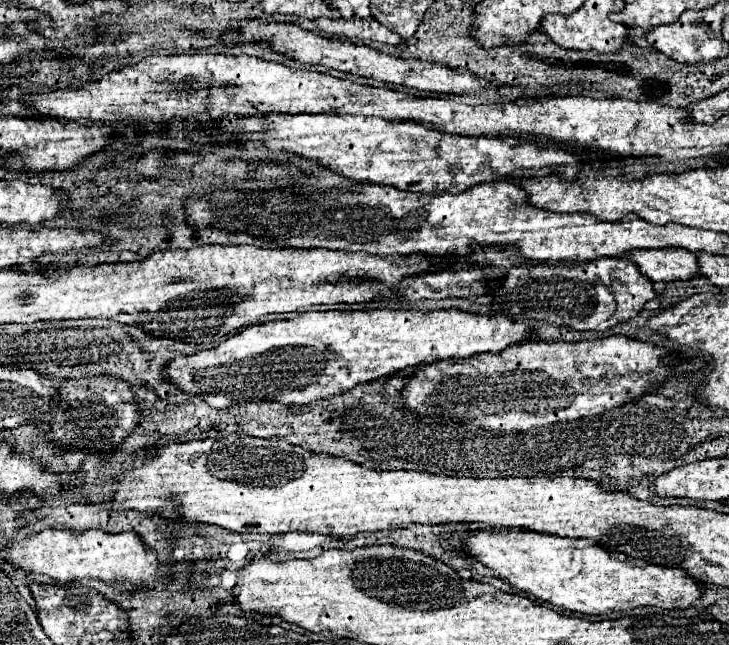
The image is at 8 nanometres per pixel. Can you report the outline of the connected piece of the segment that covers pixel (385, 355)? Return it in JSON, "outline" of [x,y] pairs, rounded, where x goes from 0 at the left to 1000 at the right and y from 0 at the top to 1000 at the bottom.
{"outline":[[[486,481],[486,484],[420,484],[406,490],[403,496],[379,496],[379,499],[365,499],[357,505],[340,505],[332,515],[316,521],[310,530],[305,530],[299,540],[294,543],[283,543],[274,549],[263,549],[263,552],[252,552],[244,549],[236,564],[230,571],[225,571],[225,580],[236,586],[236,592],[252,605],[261,608],[266,614],[274,614],[283,626],[288,626],[291,633],[313,633],[318,626],[326,623],[346,623],[346,620],[376,620],[376,623],[417,623],[417,626],[428,626],[436,617],[450,617],[455,611],[466,611],[472,605],[483,605],[488,595],[497,592],[508,592],[516,589],[521,583],[532,583],[557,571],[571,571],[576,564],[587,564],[587,561],[601,561],[601,558],[612,558],[612,555],[645,555],[650,549],[661,549],[661,546],[689,546],[691,540],[702,536],[702,533],[719,533],[722,527],[727,527],[730,518],[730,505],[722,499],[705,499],[697,496],[694,490],[664,490],[664,487],[647,487],[647,484],[636,484],[636,481],[587,481],[587,484],[576,484],[576,481]]]}

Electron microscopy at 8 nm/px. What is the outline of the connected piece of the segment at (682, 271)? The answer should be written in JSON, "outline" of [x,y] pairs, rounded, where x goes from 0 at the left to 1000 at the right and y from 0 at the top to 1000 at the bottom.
{"outline":[[[914,384],[914,388],[867,388],[859,391],[859,400],[867,403],[883,428],[894,437],[927,437],[947,434],[960,422],[955,394],[938,384]]]}

